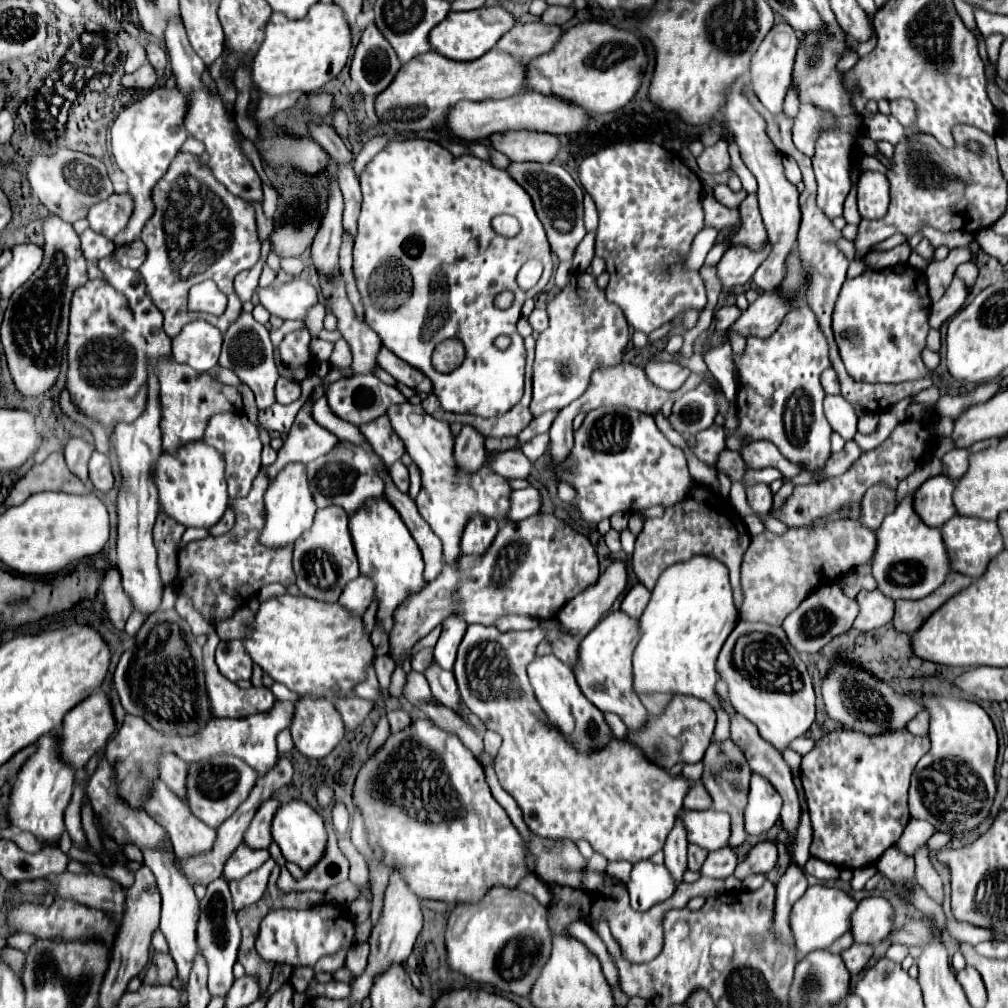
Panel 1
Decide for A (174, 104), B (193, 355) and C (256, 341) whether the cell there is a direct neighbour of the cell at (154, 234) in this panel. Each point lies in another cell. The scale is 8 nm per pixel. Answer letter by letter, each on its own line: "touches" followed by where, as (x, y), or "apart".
A: touches (151, 194)
B: touches (195, 320)
C: touches (231, 322)

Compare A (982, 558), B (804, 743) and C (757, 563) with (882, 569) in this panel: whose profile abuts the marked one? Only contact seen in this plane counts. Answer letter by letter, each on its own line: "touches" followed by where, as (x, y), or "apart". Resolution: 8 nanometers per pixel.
A: touches (946, 548)
B: apart
C: touches (876, 546)

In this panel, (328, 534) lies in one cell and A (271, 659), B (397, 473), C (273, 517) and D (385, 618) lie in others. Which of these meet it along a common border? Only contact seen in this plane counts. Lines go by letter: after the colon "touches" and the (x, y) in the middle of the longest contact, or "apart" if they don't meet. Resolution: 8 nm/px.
A: touches (317, 599)
B: apart
C: touches (308, 529)
D: touches (353, 546)

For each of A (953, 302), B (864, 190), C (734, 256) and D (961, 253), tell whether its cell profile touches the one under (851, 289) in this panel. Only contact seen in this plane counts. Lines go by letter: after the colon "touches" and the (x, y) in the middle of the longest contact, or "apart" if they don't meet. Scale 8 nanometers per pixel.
A: touches (928, 314)
B: apart
C: apart
D: touches (928, 287)

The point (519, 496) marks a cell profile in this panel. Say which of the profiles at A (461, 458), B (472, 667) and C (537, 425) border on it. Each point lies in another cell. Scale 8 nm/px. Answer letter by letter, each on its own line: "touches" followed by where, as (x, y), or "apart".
A: apart
B: apart
C: apart

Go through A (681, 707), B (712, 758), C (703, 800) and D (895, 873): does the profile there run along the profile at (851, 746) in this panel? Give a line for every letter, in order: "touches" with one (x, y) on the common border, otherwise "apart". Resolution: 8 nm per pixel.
A: apart
B: apart
C: apart
D: touches (884, 851)

